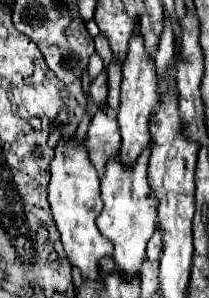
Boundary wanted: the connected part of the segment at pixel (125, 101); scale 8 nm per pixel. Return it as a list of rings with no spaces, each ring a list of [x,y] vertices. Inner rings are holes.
[[[136,24],[136,30],[128,44],[128,54],[124,60],[124,78],[122,78],[122,94],[120,94],[120,108],[118,108],[118,124],[120,124],[120,132],[122,132],[120,158],[126,166],[132,166],[136,162],[136,158],[140,156],[140,152],[144,150],[144,146],[148,146],[148,142],[150,142],[148,126],[152,120],[154,106],[158,104],[156,90],[158,90],[156,64],[154,64],[154,58],[146,52],[144,40],[142,40],[138,24]]]

